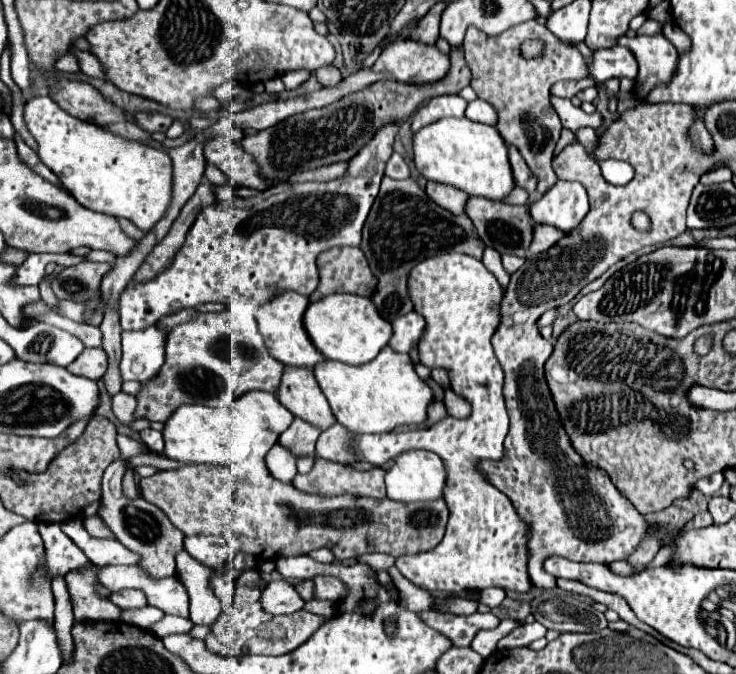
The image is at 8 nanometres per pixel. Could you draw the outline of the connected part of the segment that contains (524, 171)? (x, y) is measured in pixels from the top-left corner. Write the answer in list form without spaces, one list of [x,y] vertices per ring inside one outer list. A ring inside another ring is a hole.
[[[509,147],[509,161],[511,161],[511,167],[513,167],[513,175],[517,179],[517,185],[519,187],[527,187],[529,193],[535,193],[535,187],[537,187],[537,177],[531,173],[531,169],[525,165],[525,161],[521,159],[517,147]]]

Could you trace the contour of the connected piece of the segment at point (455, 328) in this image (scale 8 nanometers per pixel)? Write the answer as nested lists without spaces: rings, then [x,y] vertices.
[[[441,253],[417,263],[409,273],[409,295],[415,305],[415,311],[421,313],[427,321],[427,329],[423,341],[419,343],[419,359],[423,365],[435,369],[443,367],[451,371],[453,377],[453,391],[463,395],[471,405],[473,413],[469,419],[443,419],[431,429],[423,431],[407,431],[407,433],[385,433],[385,435],[353,435],[351,449],[361,463],[371,463],[375,467],[383,467],[389,459],[397,457],[399,453],[411,449],[427,449],[437,453],[447,461],[447,469],[451,469],[451,489],[447,489],[445,503],[449,507],[449,523],[443,541],[437,549],[417,555],[403,555],[397,559],[399,571],[419,589],[423,591],[483,591],[485,587],[501,587],[505,591],[527,593],[533,589],[533,583],[527,575],[527,523],[517,515],[513,509],[511,499],[493,487],[483,471],[479,469],[481,461],[487,459],[501,459],[503,457],[503,439],[509,429],[509,415],[505,409],[505,401],[501,395],[503,389],[503,369],[493,353],[491,337],[499,327],[501,321],[501,301],[503,301],[503,287],[499,285],[497,277],[487,271],[487,267],[469,255],[461,253]]]

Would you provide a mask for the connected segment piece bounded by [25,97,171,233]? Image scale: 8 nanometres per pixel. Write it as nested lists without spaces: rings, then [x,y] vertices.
[[[35,97],[25,105],[25,123],[39,145],[39,159],[63,181],[65,189],[87,209],[111,217],[125,217],[143,233],[149,233],[171,205],[171,159],[165,151],[123,139],[95,123],[81,121],[63,111],[51,97]]]

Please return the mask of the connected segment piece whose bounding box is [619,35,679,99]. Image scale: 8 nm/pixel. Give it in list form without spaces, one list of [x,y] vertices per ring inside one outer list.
[[[627,35],[619,37],[621,45],[631,47],[639,61],[637,75],[637,97],[647,99],[647,95],[659,85],[669,83],[675,77],[675,67],[679,63],[679,53],[673,43],[669,43],[663,35],[637,35],[627,39]]]

